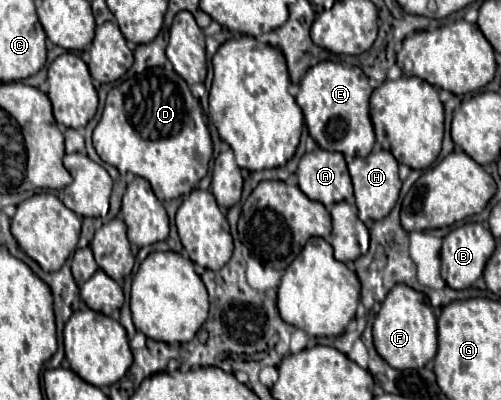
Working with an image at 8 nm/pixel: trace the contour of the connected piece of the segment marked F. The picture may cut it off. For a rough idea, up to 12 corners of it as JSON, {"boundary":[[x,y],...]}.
{"boundary":[[396,284],[374,320],[376,352],[396,370],[436,356],[430,300]]}

